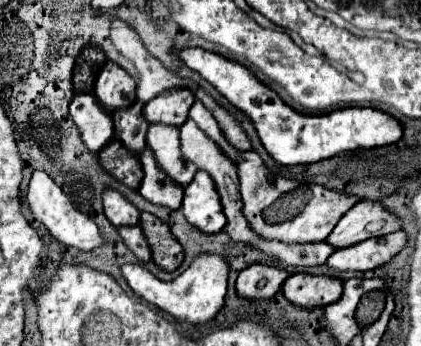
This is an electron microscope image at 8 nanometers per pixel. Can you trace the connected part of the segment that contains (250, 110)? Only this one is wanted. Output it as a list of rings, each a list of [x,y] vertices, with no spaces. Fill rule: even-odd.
[[[181,49],[177,57],[195,73],[199,73],[205,81],[209,81],[231,105],[235,105],[243,115],[247,115],[259,135],[265,151],[285,167],[291,165],[311,165],[317,161],[331,159],[345,151],[357,149],[373,149],[399,141],[401,125],[383,111],[369,107],[347,107],[337,109],[327,115],[301,115],[293,111],[289,105],[281,101],[281,97],[261,85],[251,71],[241,67],[239,63],[227,61],[221,55],[209,53],[205,49]]]

